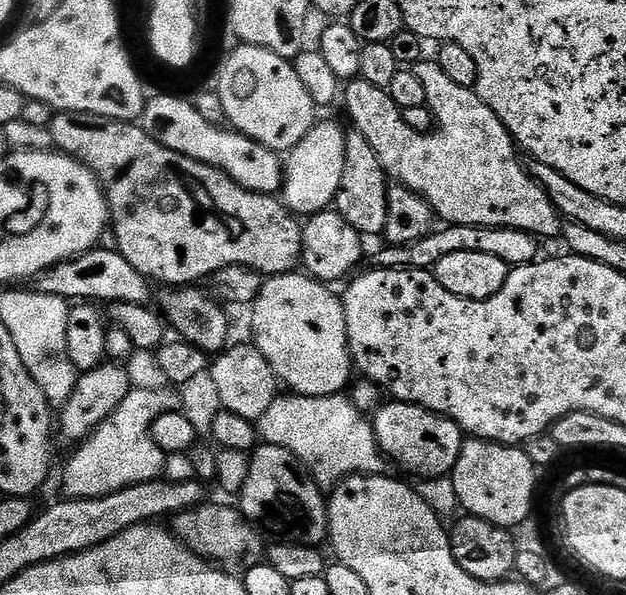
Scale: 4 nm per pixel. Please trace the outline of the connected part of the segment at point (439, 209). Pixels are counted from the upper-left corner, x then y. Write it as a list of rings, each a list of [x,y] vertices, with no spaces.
[[[428,58],[414,65],[414,72],[425,85],[427,107],[437,130],[418,132],[409,126],[403,117],[403,109],[393,102],[390,91],[373,86],[373,82],[356,78],[346,81],[341,92],[341,104],[347,107],[347,116],[352,120],[354,131],[365,134],[366,141],[373,146],[384,172],[396,185],[413,190],[427,201],[432,212],[444,225],[485,226],[486,228],[512,228],[527,232],[544,241],[562,237],[565,227],[555,204],[543,187],[532,177],[526,163],[519,161],[520,149],[514,136],[495,116],[495,111],[483,101],[475,88],[457,86],[441,70],[434,59]]]

